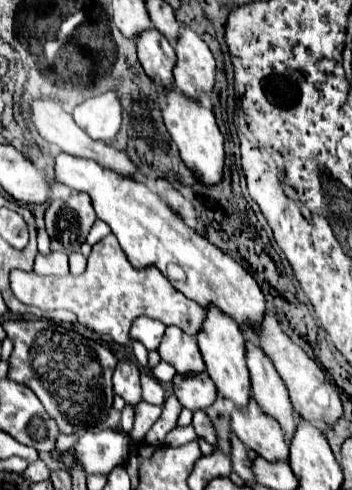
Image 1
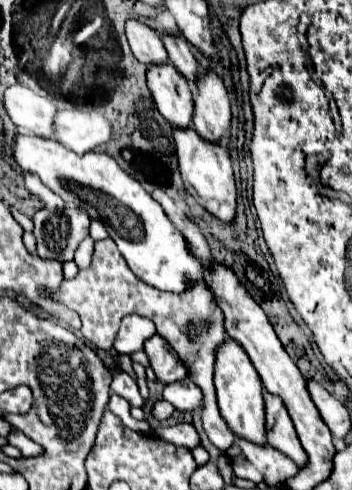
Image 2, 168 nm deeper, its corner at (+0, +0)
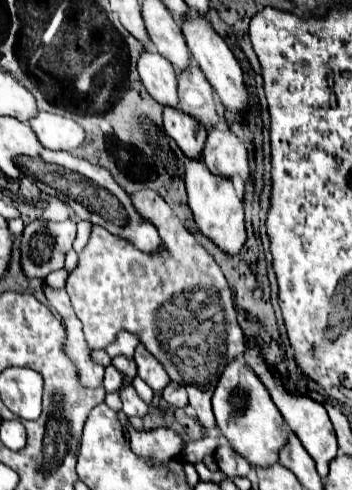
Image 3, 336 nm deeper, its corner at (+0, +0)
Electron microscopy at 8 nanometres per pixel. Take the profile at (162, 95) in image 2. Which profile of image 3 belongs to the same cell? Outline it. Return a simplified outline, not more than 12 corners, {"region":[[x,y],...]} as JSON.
{"region":[[165,107],[163,125],[187,157],[201,157],[207,131],[179,107]]}

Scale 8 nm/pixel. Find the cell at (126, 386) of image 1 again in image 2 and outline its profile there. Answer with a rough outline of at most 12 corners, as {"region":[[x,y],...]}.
{"region":[[127,373],[113,377],[111,391],[133,407],[143,407],[135,379]]}

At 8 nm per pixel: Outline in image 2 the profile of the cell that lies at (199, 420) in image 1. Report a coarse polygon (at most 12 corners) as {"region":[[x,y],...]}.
{"region":[[191,423],[157,427],[151,435],[177,447],[195,449],[199,433]]}

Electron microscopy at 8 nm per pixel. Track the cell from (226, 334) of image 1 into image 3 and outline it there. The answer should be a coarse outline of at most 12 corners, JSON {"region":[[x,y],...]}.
{"region":[[241,359],[213,393],[219,431],[251,465],[287,441],[265,385]]}

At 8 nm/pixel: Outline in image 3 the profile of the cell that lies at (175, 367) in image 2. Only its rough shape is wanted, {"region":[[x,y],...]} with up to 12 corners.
{"region":[[145,345],[137,347],[137,375],[163,391],[171,381],[165,367]]}

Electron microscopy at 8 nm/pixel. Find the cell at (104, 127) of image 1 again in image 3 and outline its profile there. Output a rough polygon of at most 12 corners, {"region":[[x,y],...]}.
{"region":[[39,113],[31,127],[51,151],[73,151],[87,135],[77,121]]}

